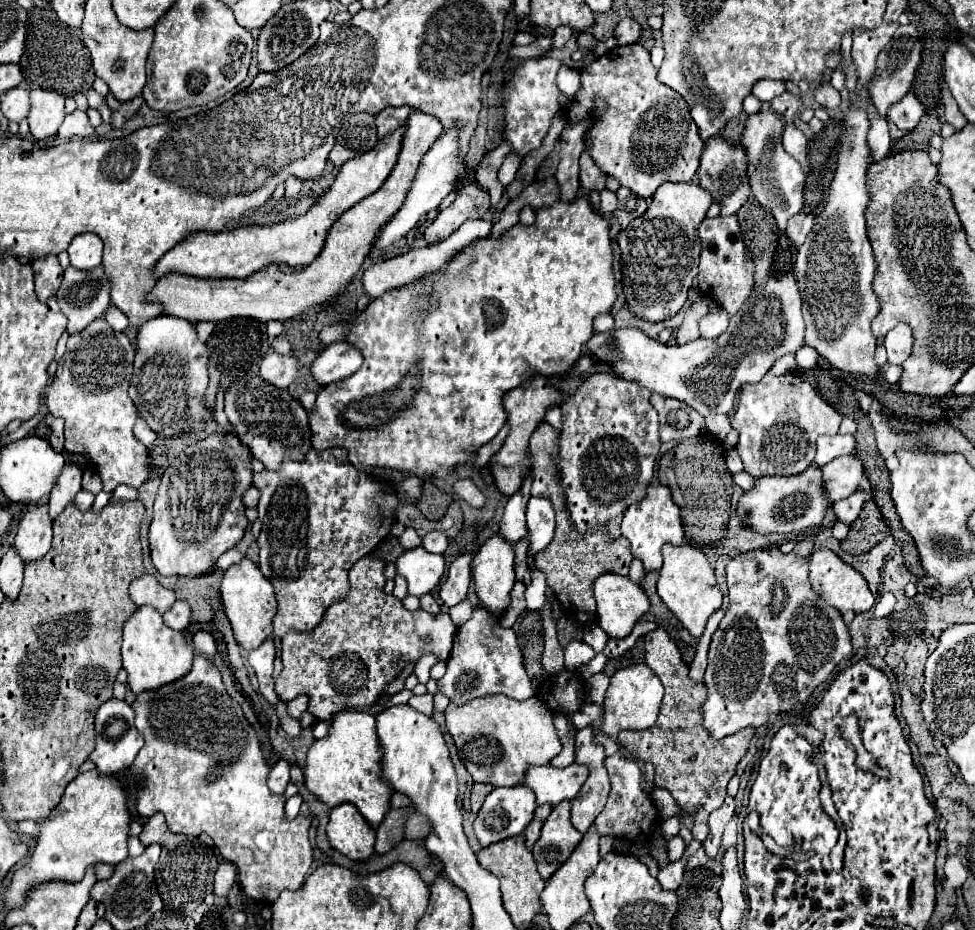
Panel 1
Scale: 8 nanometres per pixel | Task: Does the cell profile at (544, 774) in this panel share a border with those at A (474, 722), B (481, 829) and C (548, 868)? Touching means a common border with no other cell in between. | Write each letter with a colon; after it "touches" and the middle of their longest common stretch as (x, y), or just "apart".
A: touches (531, 767)
B: touches (532, 791)
C: touches (561, 801)

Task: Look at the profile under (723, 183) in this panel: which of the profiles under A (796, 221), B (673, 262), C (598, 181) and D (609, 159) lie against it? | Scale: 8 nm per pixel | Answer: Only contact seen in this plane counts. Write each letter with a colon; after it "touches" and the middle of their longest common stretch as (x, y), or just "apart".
A: apart
B: touches (707, 191)
C: apart
D: touches (699, 157)

